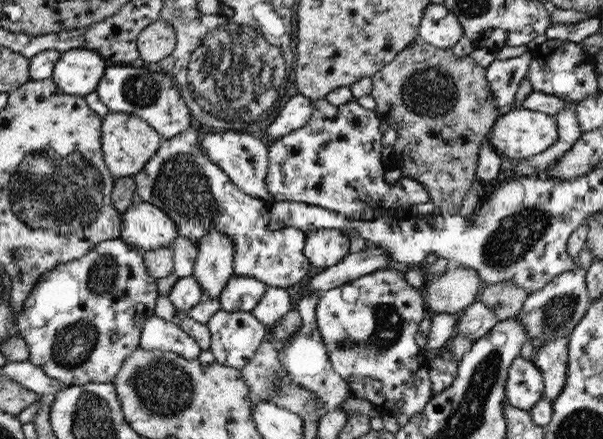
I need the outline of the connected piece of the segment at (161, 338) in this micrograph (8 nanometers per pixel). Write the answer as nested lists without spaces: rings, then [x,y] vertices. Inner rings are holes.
[[[157,315],[146,320],[142,328],[142,345],[152,351],[178,353],[189,360],[198,360],[202,351],[199,345],[172,322],[164,321]]]

